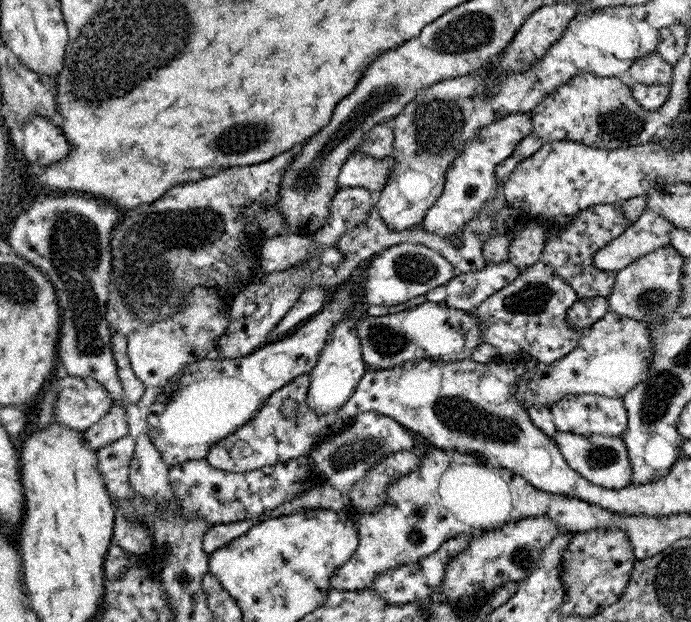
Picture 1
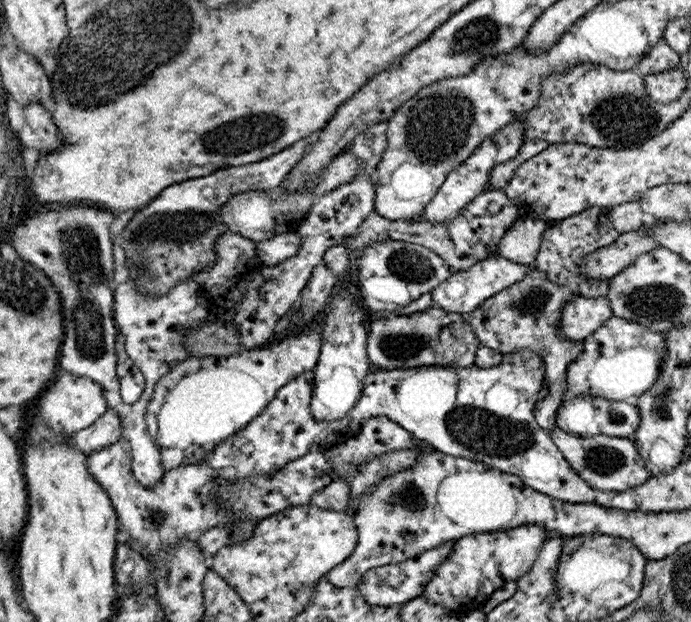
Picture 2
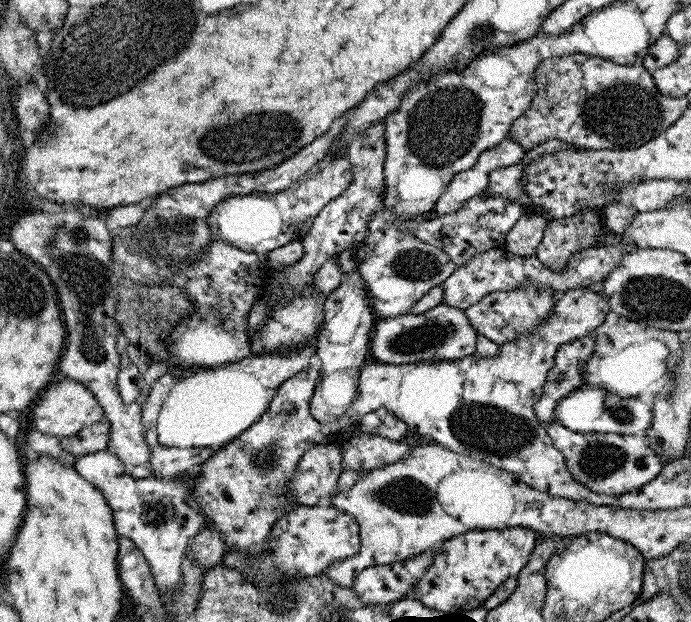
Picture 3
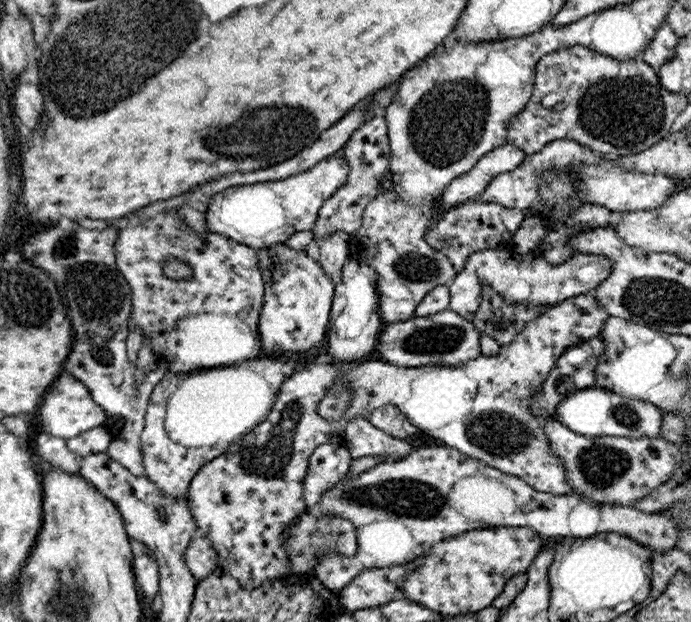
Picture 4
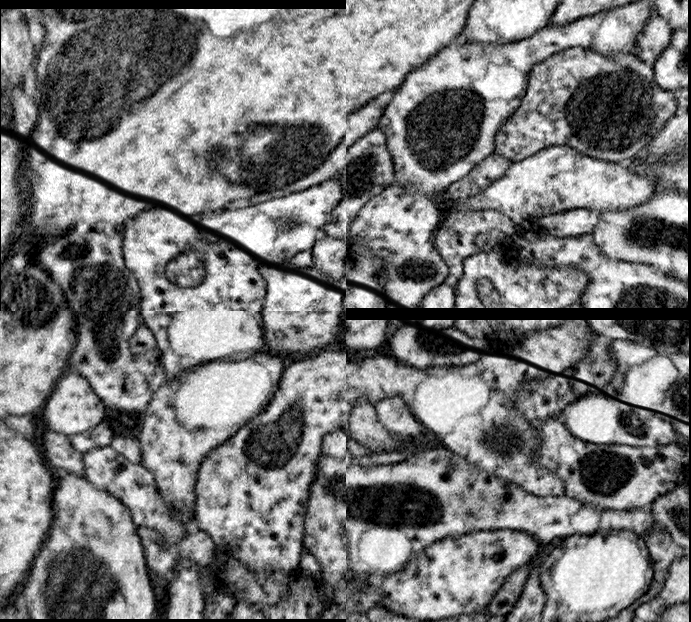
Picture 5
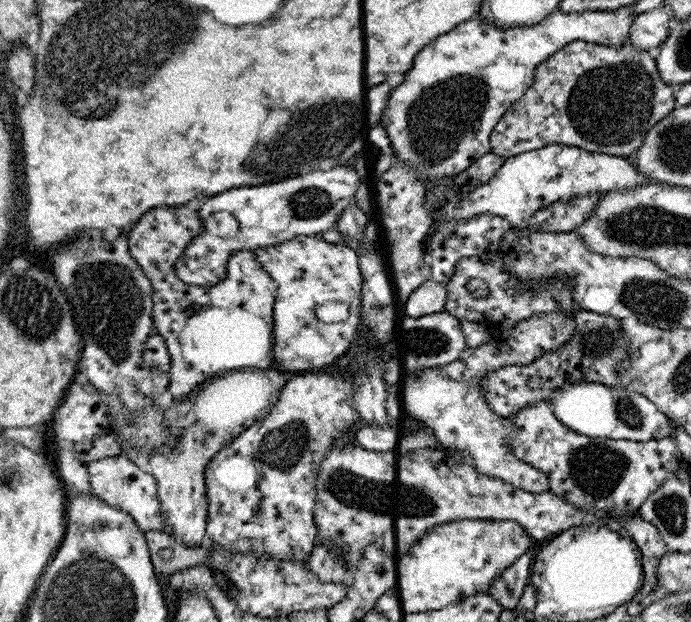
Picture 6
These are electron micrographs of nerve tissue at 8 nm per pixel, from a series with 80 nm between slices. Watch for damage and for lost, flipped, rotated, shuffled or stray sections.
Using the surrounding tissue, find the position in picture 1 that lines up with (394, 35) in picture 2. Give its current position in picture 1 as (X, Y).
(393, 31)

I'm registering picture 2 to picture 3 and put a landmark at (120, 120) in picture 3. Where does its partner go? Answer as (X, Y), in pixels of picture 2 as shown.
(121, 125)

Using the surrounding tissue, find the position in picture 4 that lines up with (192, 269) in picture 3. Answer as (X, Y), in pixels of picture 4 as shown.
(196, 264)

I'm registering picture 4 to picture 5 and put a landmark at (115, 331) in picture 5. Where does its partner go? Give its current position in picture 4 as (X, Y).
(113, 337)

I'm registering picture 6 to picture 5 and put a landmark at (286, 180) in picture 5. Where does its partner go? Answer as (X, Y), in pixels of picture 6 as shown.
(304, 161)

